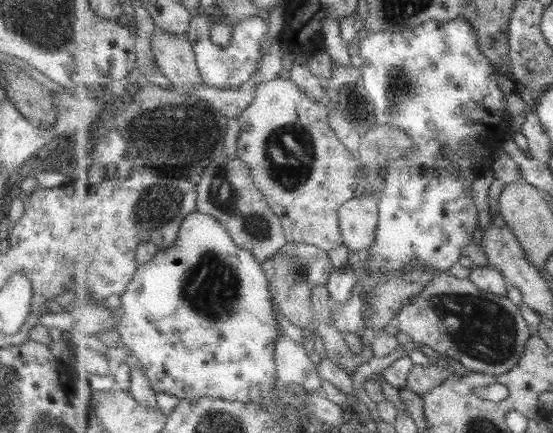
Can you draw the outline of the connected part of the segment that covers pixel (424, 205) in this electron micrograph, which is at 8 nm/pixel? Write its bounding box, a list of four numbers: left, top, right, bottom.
[357,16,518,294]

